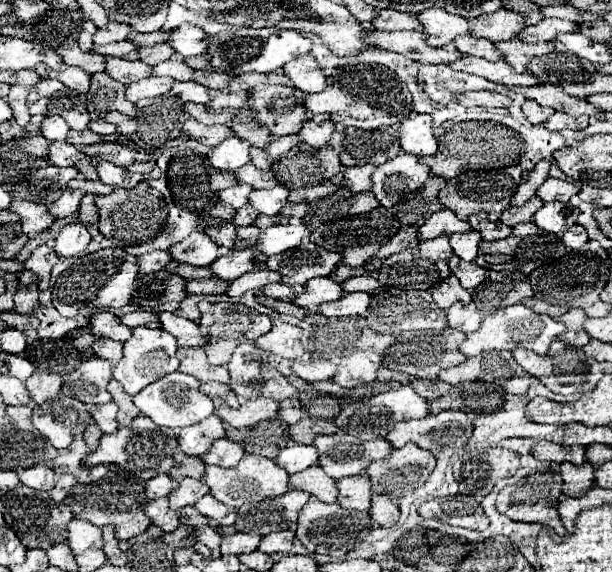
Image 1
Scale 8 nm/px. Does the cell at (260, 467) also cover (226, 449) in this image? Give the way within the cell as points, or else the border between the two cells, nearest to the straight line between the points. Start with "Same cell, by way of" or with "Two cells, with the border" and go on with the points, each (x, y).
Two cells, with the border (207, 465), (223, 466), (224, 468), (235, 468), (242, 461), (242, 458), (244, 458), (244, 456), (247, 453)

